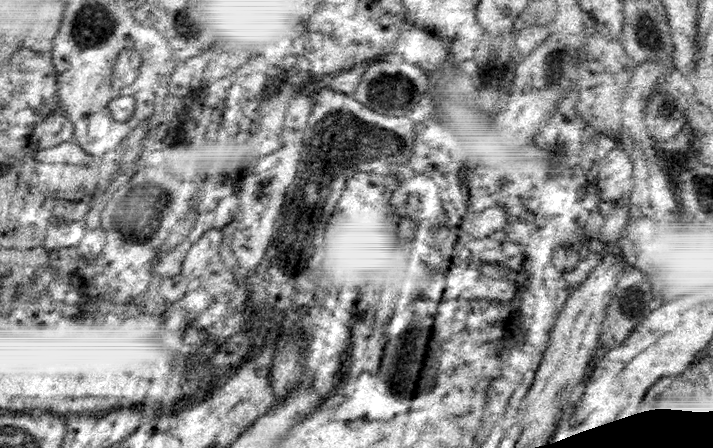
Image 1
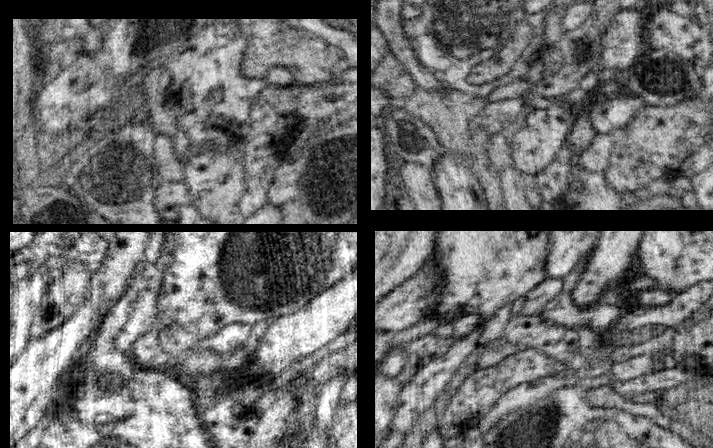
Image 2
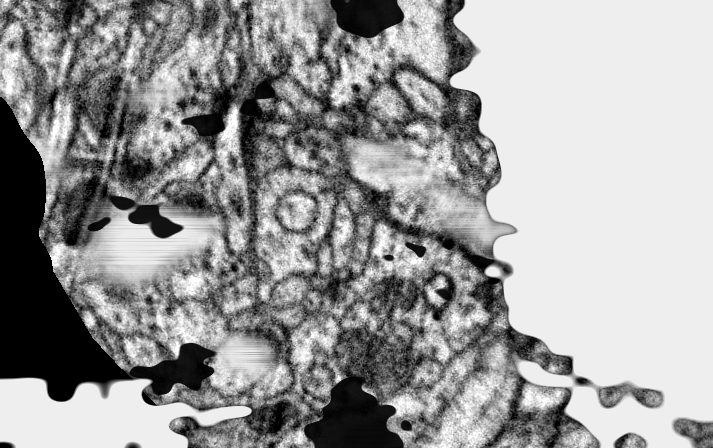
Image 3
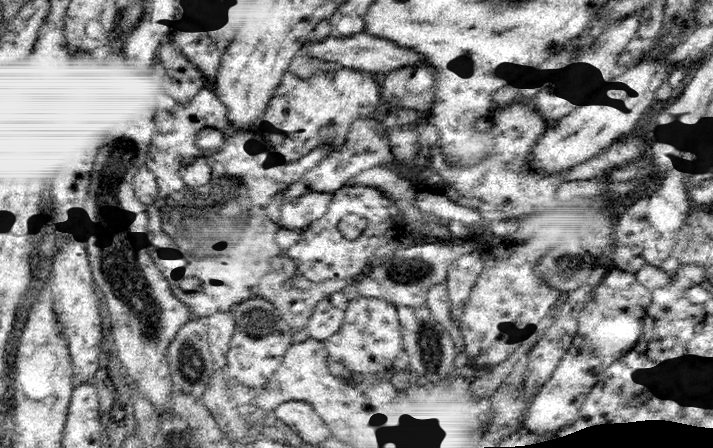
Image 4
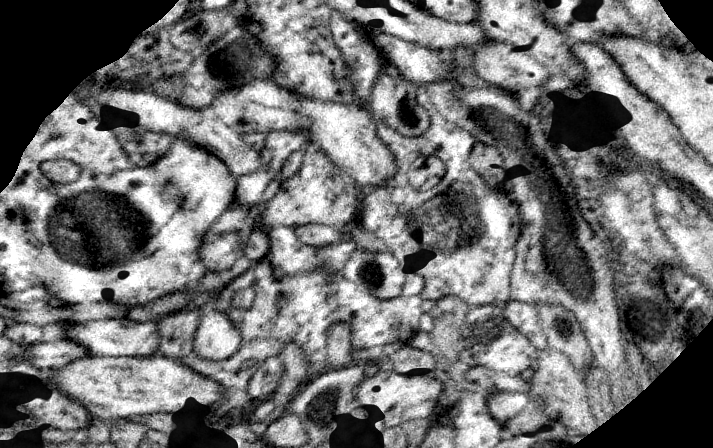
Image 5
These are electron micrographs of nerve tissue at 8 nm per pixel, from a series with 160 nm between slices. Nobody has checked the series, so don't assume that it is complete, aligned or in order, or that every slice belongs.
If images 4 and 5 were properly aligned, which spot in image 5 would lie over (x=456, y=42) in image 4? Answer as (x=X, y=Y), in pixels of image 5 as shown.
(x=166, y=241)

